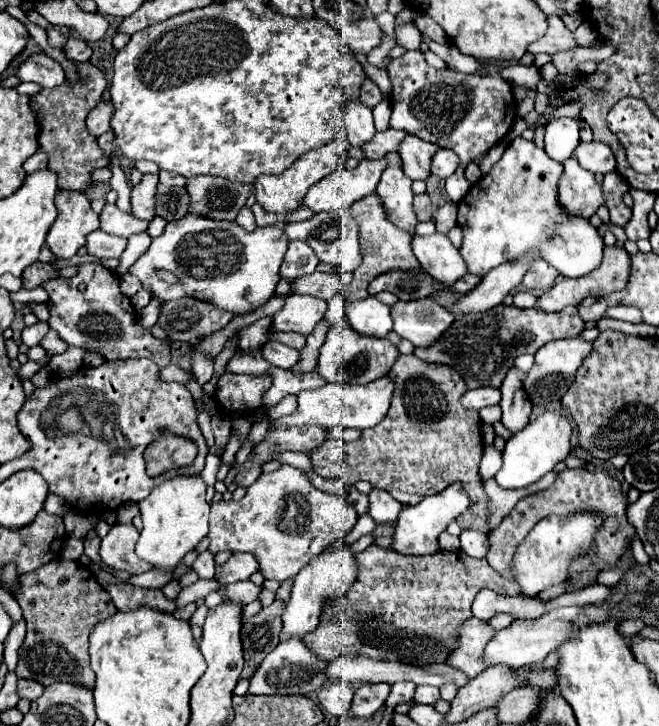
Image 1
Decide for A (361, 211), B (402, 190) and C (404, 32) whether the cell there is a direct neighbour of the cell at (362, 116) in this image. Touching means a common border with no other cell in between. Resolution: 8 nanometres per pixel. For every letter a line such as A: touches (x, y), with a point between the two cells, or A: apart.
A: apart
B: apart
C: apart

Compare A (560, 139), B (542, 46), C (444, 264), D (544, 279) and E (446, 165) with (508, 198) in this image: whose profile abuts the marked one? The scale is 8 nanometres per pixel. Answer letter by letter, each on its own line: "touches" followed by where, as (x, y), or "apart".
A: touches (550, 156)
B: apart
C: touches (463, 261)
D: touches (552, 265)
E: apart

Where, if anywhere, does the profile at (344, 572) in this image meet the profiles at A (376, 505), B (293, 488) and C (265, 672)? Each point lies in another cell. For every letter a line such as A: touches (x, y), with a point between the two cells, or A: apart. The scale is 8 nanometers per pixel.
A: apart
B: touches (307, 562)
C: touches (291, 637)

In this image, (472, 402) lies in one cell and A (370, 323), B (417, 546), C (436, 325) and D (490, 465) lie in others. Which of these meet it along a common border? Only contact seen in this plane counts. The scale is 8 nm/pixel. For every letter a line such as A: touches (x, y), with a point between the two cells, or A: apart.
A: apart
B: apart
C: apart
D: apart

